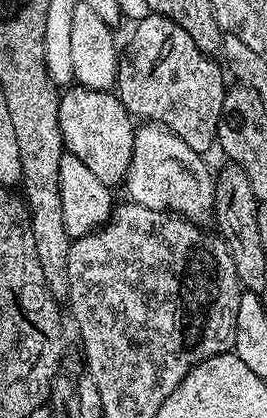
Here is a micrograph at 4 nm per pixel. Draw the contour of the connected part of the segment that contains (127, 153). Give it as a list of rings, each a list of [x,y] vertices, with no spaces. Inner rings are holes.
[[[70,86],[60,92],[59,129],[65,142],[65,151],[79,157],[103,185],[113,189],[124,184],[132,159],[134,120],[113,91]]]

